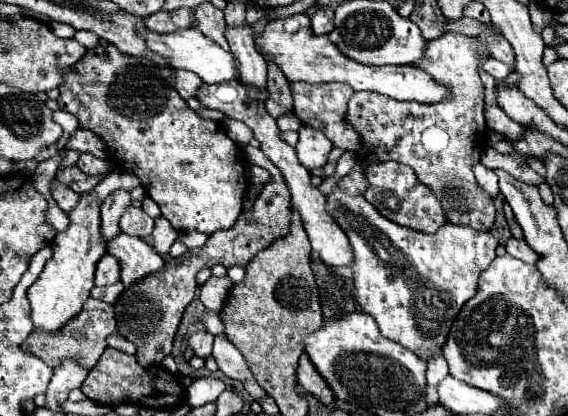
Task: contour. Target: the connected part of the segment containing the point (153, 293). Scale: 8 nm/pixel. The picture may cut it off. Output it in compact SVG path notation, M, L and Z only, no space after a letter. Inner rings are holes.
M247 145L245 153L251 163L267 169L271 175L269 183L263 185L263 191L259 193L253 209L243 211L239 215L239 219L235 221L235 227L231 227L227 231L215 231L215 235L209 235L207 243L201 249L189 249L185 255L167 261L161 271L155 271L155 273L143 277L139 283L135 283L131 287L125 287L125 291L113 303L117 331L127 341L135 343L137 363L141 367L161 365L161 361L171 353L175 329L179 327L185 307L193 301L196 295L198 287L196 276L201 269L211 268L217 263L221 263L223 267L233 267L233 265L245 267L245 263L249 263L261 249L269 247L273 241L283 239L289 233L291 197L289 197L289 191L287 191L281 171L263 155L261 149Z

